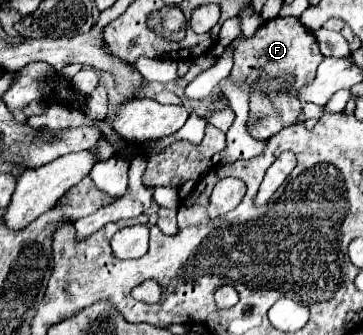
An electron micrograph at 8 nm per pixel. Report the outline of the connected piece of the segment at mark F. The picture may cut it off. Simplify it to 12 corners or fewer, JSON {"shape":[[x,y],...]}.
{"shape":[[273,18],[237,38],[231,78],[253,68],[315,76],[317,40],[297,18]]}

